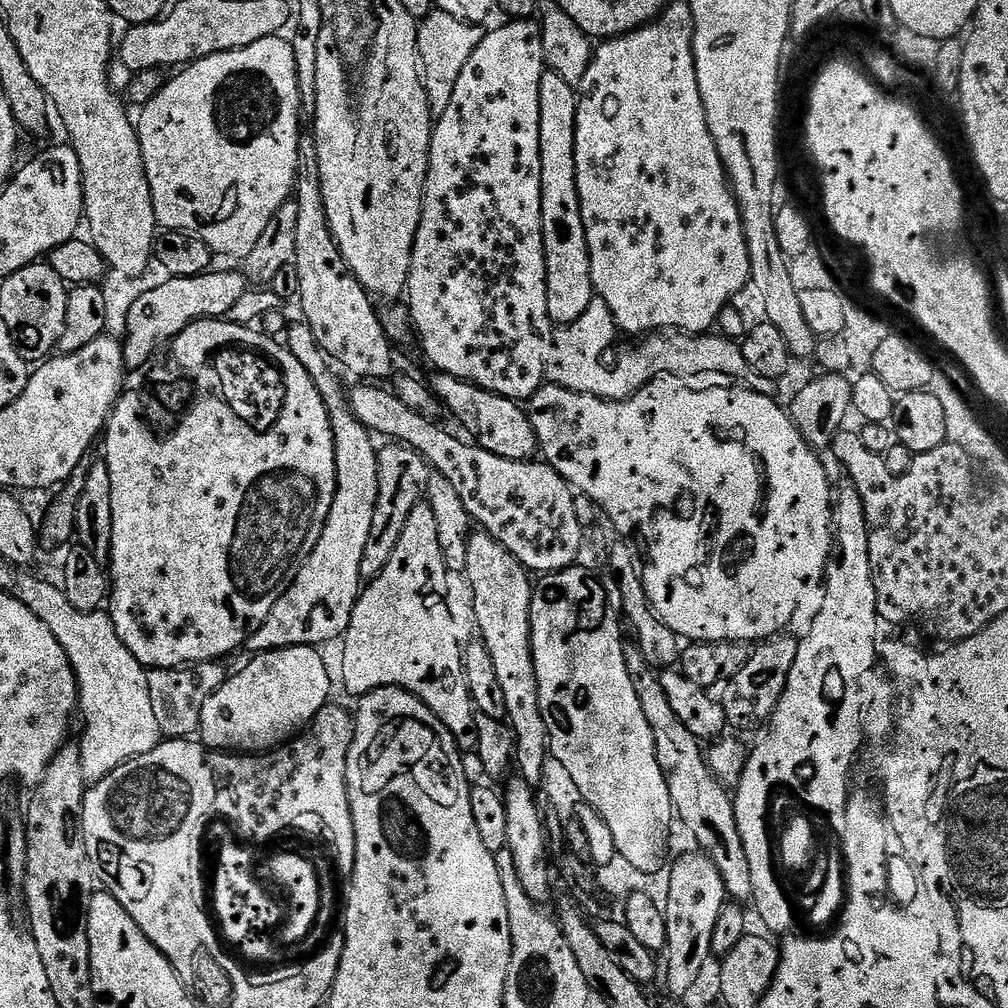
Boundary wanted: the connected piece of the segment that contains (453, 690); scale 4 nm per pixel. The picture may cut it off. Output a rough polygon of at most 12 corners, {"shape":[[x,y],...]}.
{"shape":[[410,510],[346,633],[346,692],[404,688],[469,743],[477,710],[434,510]]}

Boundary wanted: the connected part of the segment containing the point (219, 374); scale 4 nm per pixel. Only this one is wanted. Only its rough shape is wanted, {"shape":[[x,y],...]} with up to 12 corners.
{"shape":[[220,347],[209,368],[245,427],[283,423],[290,374],[266,347]]}

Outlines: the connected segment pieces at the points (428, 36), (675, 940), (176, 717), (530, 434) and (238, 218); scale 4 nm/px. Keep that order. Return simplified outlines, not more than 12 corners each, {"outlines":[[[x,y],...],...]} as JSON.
{"outlines":[[[439,10],[419,21],[416,55],[433,117],[480,45],[481,25]],[[711,856],[671,865],[668,988],[684,997],[729,899]],[[219,661],[154,668],[147,686],[165,739],[200,728],[228,677]],[[435,371],[429,388],[477,447],[539,453],[517,401]],[[295,52],[207,56],[139,109],[157,225],[254,250],[296,187]]]}

